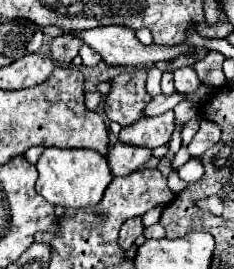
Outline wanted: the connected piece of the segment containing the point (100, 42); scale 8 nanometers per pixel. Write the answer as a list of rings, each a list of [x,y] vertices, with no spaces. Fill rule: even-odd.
[[[102,26],[94,30],[78,32],[78,36],[92,46],[108,66],[142,66],[156,64],[160,60],[176,58],[184,52],[190,52],[188,46],[144,46],[138,42],[132,28],[122,26]]]

